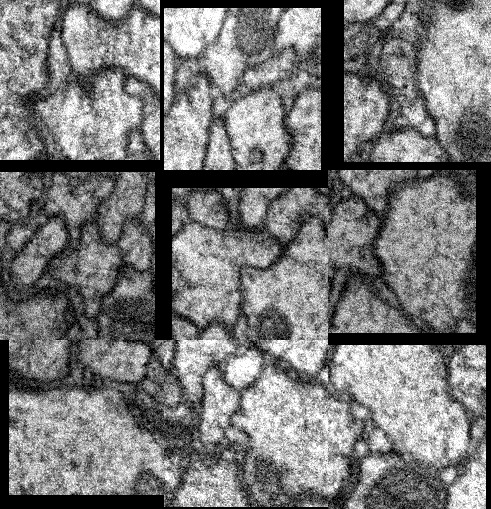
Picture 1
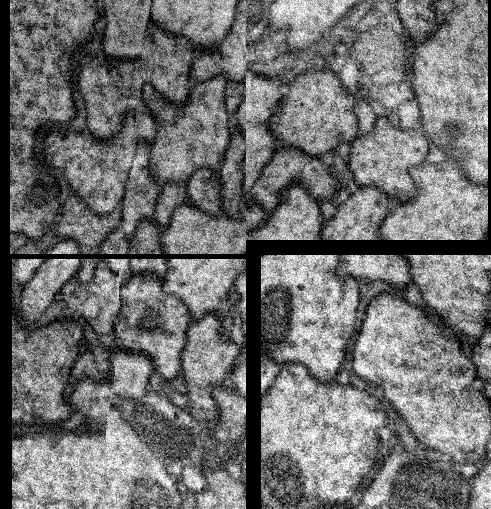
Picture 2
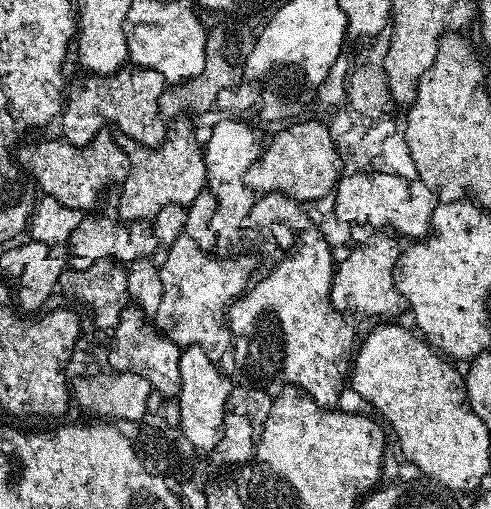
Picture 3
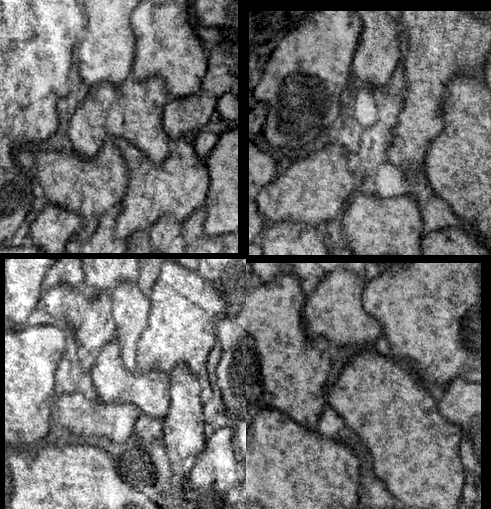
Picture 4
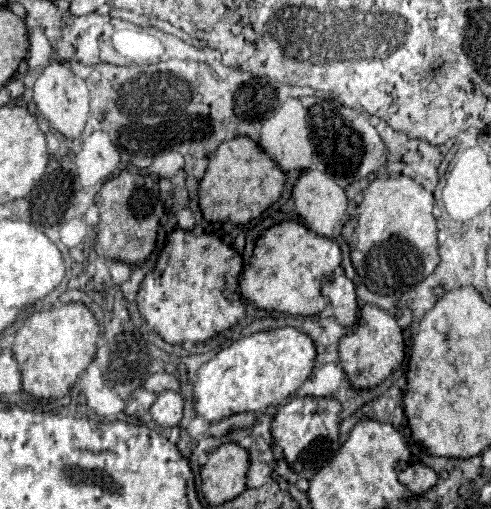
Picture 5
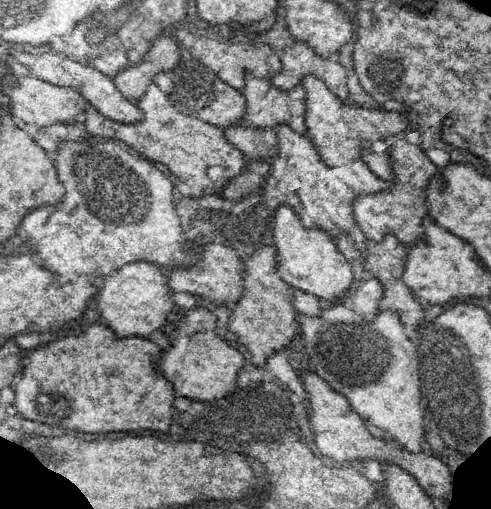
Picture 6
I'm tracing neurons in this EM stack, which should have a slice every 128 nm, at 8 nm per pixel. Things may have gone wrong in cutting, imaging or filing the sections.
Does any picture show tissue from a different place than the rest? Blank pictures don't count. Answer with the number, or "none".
5

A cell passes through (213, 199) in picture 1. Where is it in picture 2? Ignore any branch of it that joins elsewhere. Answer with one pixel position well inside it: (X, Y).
(205, 190)

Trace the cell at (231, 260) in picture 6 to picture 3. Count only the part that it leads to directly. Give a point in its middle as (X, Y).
(274, 209)

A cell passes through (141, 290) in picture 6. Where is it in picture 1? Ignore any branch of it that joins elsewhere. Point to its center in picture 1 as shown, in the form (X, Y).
(347, 242)

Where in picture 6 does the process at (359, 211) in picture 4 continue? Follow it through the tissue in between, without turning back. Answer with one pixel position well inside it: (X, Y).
(202, 367)

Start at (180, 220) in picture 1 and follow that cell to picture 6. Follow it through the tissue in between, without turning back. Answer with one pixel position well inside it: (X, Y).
(260, 145)

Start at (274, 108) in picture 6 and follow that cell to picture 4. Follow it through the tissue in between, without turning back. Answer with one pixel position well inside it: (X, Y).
(113, 263)

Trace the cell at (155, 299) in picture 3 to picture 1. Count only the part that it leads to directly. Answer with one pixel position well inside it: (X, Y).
(137, 245)

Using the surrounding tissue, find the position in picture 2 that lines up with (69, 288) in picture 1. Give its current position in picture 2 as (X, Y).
(88, 305)

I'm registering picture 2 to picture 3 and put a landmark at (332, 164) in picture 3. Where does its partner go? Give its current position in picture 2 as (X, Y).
(345, 131)

